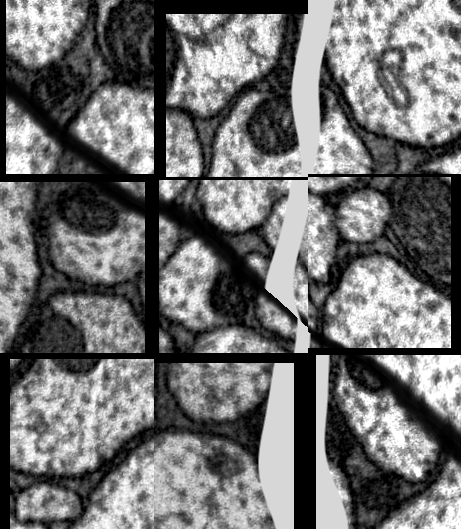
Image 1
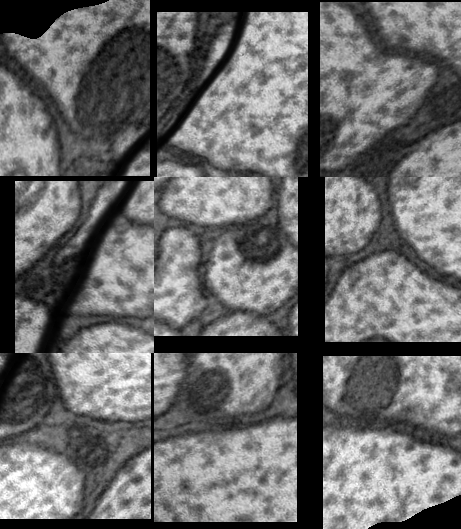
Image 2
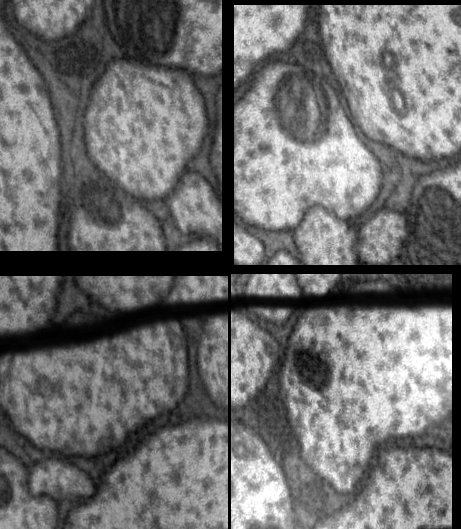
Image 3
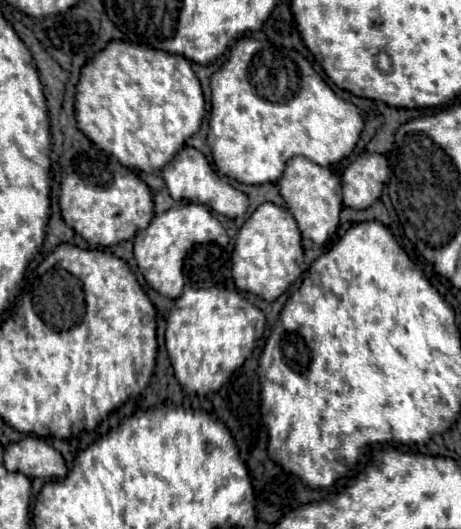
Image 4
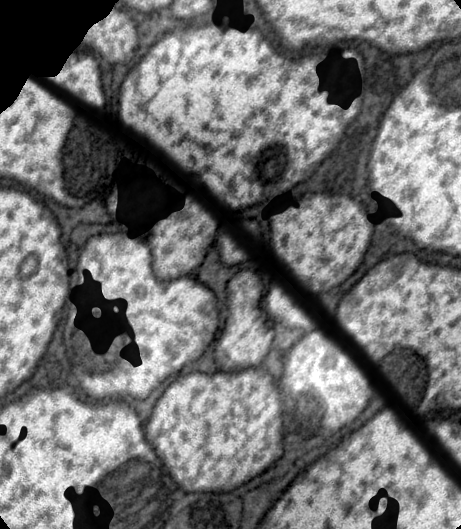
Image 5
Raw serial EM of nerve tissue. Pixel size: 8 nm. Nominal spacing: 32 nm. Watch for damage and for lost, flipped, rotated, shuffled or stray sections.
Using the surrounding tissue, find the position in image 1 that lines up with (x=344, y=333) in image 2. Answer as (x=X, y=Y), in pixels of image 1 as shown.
(x=99, y=325)

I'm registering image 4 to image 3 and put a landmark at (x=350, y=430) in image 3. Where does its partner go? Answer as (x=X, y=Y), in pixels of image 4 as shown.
(x=332, y=424)

